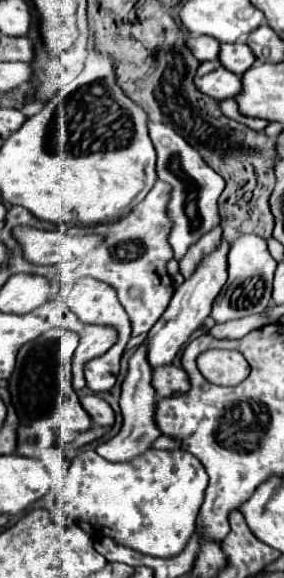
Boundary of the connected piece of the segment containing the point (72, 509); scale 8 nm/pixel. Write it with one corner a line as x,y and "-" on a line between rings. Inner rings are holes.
95,450
75,456
67,476
65,514
95,536
109,536
121,546
155,558
173,558
195,532
199,506
209,484
203,464
183,450
149,450
133,462
107,462

